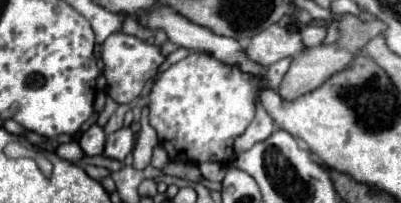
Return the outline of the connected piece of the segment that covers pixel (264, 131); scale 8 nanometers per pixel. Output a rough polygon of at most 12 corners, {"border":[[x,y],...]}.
{"border":[[257,105],[253,123],[235,141],[235,153],[273,133],[273,119]]}

